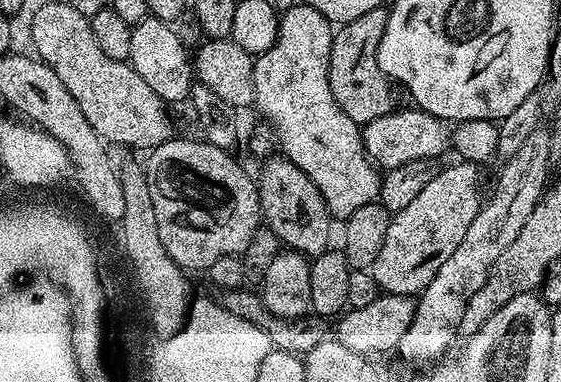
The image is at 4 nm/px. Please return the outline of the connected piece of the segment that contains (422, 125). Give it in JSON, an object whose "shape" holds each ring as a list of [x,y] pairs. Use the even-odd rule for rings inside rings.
{"shape":[[[399,108],[380,119],[372,119],[372,123],[368,123],[362,129],[362,142],[366,148],[366,154],[379,170],[395,169],[413,161],[438,159],[445,149],[451,148],[452,133],[447,122],[433,117],[431,113],[426,113],[423,109],[409,108]]]}

